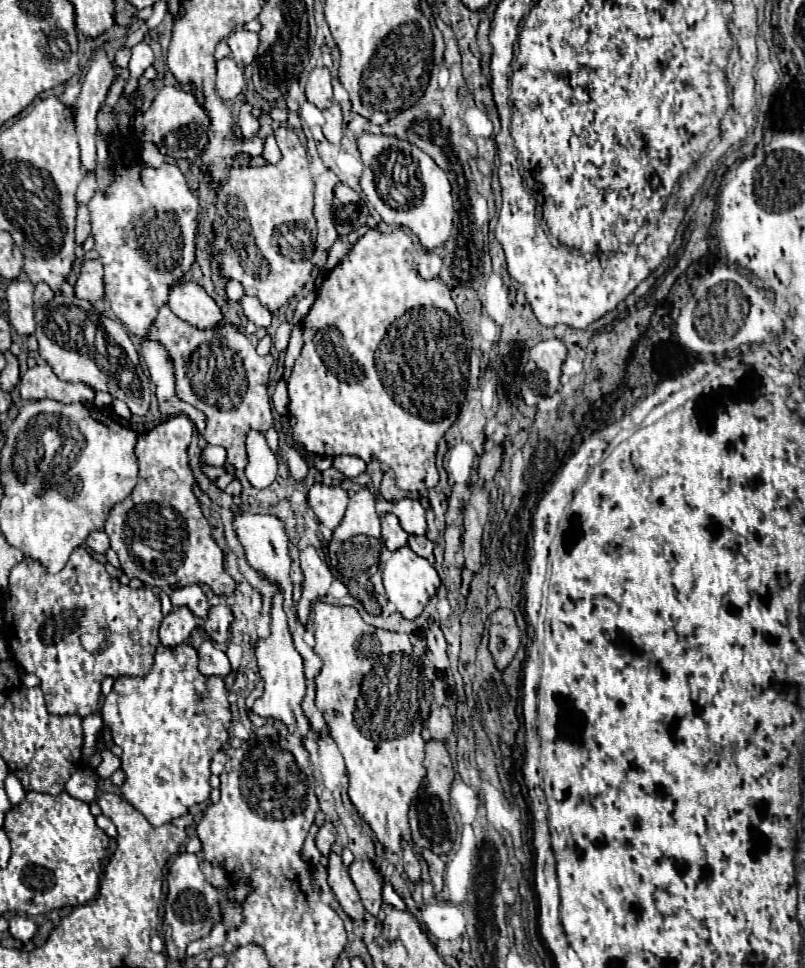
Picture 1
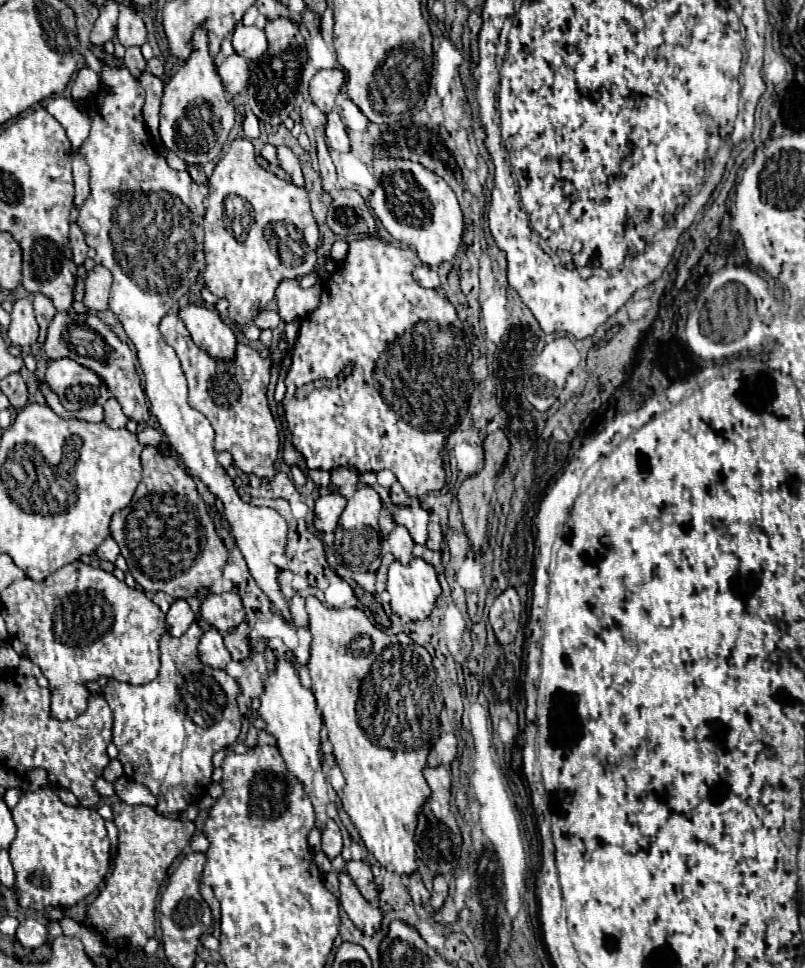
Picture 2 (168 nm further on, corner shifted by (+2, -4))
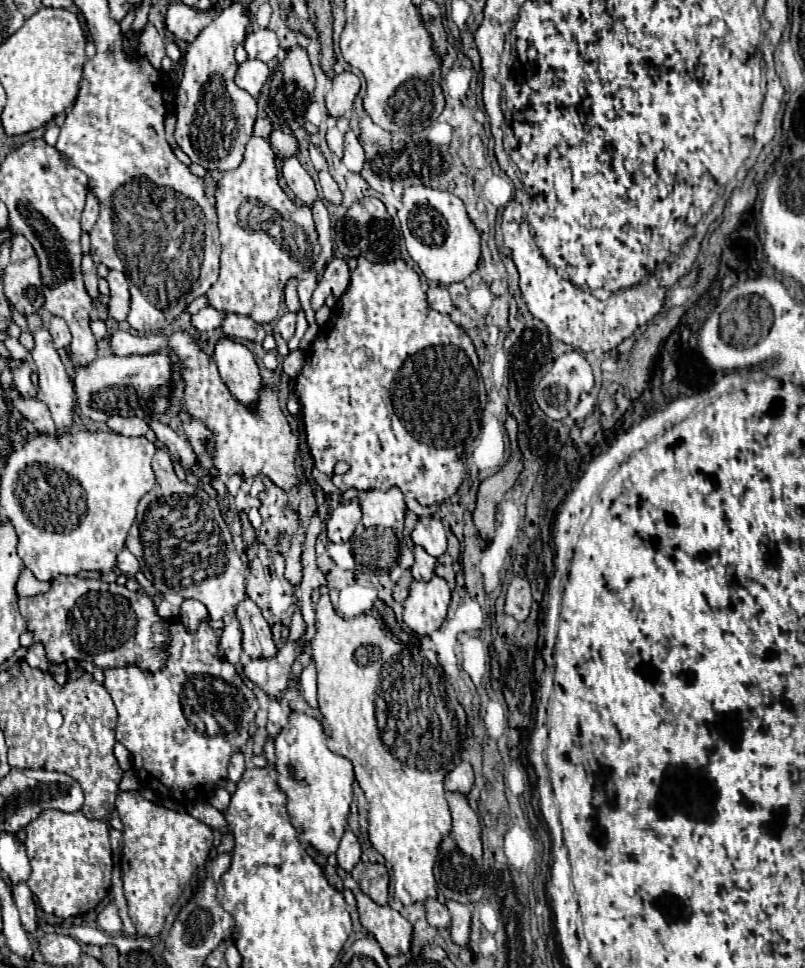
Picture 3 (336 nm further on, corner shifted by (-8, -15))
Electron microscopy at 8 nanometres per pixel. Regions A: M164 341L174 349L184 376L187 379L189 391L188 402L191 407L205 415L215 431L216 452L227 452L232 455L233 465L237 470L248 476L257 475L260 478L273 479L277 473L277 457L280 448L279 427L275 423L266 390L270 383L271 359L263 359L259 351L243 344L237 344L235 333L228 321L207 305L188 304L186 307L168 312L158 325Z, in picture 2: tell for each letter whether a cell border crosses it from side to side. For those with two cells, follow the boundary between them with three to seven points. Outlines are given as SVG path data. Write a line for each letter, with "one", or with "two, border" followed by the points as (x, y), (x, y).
A: two, border (177, 314), (190, 338), (211, 358), (230, 360), (237, 344)

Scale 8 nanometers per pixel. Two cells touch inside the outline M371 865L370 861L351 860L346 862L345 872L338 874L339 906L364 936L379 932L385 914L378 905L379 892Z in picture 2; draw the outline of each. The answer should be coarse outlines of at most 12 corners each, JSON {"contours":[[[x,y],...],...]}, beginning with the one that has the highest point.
{"contours":[[[370,861],[346,862],[350,875],[363,897],[379,906]],[[339,873],[339,906],[364,936],[379,932],[385,911]]]}

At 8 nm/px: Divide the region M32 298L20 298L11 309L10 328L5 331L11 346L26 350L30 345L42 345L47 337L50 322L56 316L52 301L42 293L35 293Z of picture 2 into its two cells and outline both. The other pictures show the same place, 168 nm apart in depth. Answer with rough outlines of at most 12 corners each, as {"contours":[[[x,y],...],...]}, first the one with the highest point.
{"contours":[[[42,293],[32,295],[38,345],[47,337],[50,322],[56,316],[52,301]],[[32,298],[16,300],[5,333],[11,346],[38,345]]]}

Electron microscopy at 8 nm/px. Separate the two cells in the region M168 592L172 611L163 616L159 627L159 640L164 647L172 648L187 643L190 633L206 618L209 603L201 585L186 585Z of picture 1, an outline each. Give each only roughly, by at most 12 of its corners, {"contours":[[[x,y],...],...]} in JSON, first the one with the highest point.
{"contours":[[[201,585],[170,589],[172,610],[187,607],[202,622],[209,603]],[[187,607],[172,610],[160,624],[160,644],[187,643],[201,621]]]}

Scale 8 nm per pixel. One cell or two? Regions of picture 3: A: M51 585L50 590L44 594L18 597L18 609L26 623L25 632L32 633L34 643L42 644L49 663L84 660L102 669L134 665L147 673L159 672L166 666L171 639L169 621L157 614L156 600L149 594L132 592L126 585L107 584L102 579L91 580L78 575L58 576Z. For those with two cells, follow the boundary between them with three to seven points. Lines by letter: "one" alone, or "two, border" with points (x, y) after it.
A: one

